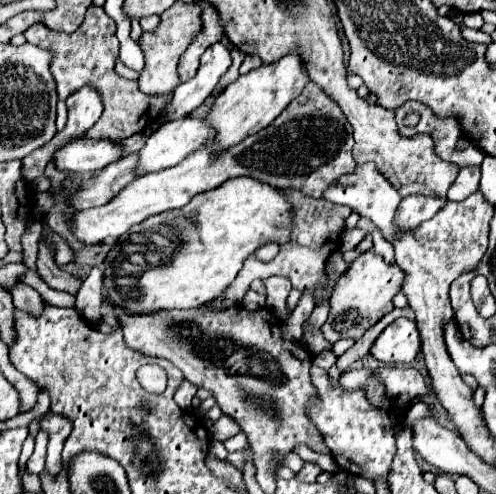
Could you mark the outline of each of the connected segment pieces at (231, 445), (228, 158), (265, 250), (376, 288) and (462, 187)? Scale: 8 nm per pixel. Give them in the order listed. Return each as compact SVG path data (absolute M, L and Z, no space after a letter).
M240 431L238 435L234 435L234 437L230 437L228 441L224 441L224 447L230 449L230 451L242 451L242 449L248 447L248 441L246 441L246 437L244 437L242 431Z
M308 83L304 91L272 121L272 125L220 153L220 157L214 157L210 147L202 147L170 169L134 179L106 205L74 213L68 219L68 225L74 239L84 245L102 243L108 237L118 239L132 225L138 225L152 215L180 209L194 195L216 189L232 177L252 177L272 185L274 189L294 187L308 197L320 199L332 181L342 173L354 171L356 163L352 159L352 147L352 129L342 109L322 89L318 89L318 85Z
M268 241L268 243L264 243L260 249L256 249L254 255L256 255L260 261L268 262L276 257L276 253L278 253L278 245L272 243L272 241Z
M374 251L362 253L350 265L350 269L342 273L340 279L336 281L336 287L330 297L330 315L322 325L322 333L326 341L334 345L338 339L344 337L360 339L366 333L366 329L370 329L374 323L378 323L386 313L394 309L390 297L394 297L400 291L402 279L404 273L400 271L398 265L386 265L384 259Z
M464 167L460 169L456 181L448 189L448 201L464 201L478 189L480 167Z

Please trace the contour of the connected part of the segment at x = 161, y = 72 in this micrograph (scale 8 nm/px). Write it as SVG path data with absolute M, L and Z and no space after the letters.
M176 1L168 11L160 15L160 23L152 33L142 33L140 47L146 53L146 69L140 75L140 89L148 95L166 95L178 85L178 59L186 51L188 43L192 41L194 33L202 27L202 7L198 3L184 3Z

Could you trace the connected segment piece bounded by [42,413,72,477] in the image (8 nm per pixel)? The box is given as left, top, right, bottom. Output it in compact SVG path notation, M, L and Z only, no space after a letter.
M52 413L46 419L42 419L42 431L46 431L50 437L44 473L48 473L50 477L56 477L56 473L60 473L60 469L62 469L60 467L62 465L62 447L64 447L64 441L68 439L68 433L72 431L72 423L66 417L60 417L60 415L56 417Z

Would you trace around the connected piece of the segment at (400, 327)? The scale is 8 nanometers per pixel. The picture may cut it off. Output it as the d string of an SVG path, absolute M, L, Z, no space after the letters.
M400 317L380 333L370 349L370 355L386 365L402 365L414 361L418 351L420 335L416 329L416 321Z

